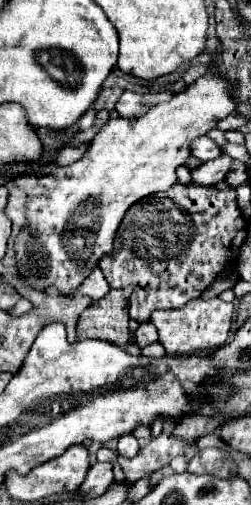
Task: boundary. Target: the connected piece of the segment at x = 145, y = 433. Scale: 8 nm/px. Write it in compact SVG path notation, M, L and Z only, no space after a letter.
M137 424L137 428L133 430L133 436L139 440L139 446L145 448L151 442L151 428L145 428L145 424Z

